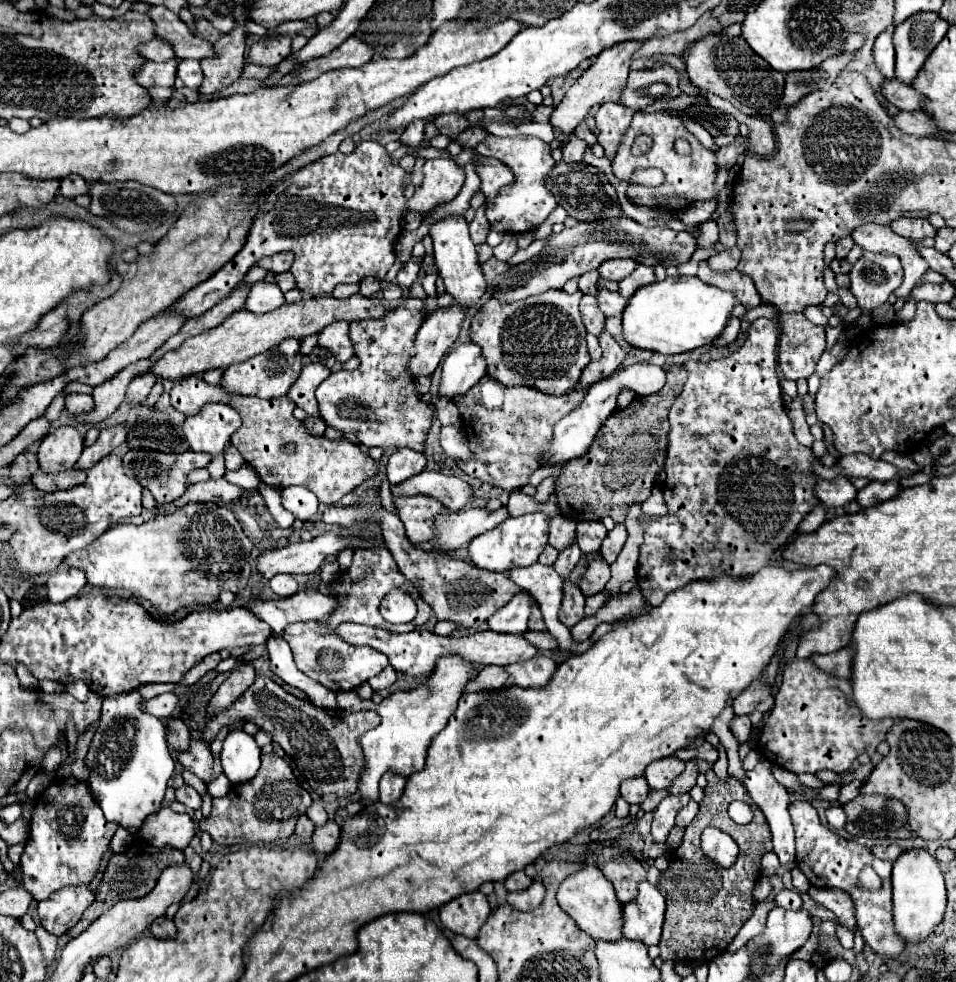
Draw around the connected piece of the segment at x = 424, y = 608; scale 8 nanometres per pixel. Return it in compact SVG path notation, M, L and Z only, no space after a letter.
M417 597L417 601L419 601L419 613L417 613L417 617L413 619L413 621L409 621L409 623L405 623L405 627L401 625L401 629L417 629L417 627L421 627L427 619L429 619L429 615L431 615L431 607L421 599L421 597Z

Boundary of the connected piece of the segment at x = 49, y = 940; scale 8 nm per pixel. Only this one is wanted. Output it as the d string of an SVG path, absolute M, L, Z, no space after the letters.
M37 927L35 929L35 935L37 935L37 939L39 939L39 943L43 945L43 955L45 955L45 961L47 963L51 963L55 957L57 957L57 937L55 935L51 935L49 931L45 931L43 927Z

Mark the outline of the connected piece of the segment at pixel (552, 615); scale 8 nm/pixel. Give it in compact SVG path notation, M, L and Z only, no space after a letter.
M533 563L529 567L515 567L509 571L509 577L535 597L535 601L541 607L543 621L549 633L559 643L559 649L585 653L591 647L587 645L587 641L573 641L571 631L557 617L561 607L561 595L563 595L563 579L553 567L541 563Z

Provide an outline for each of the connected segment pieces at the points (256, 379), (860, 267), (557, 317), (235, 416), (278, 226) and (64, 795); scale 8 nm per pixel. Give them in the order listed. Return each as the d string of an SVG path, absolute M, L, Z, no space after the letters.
M285 339L281 345L275 345L273 351L259 353L243 363L235 363L225 369L223 373L223 389L227 393L239 393L239 395L255 395L263 399L273 399L273 397L283 397L291 389L291 385L299 379L301 369L303 369L303 355L299 353L301 341L299 339Z
M863 251L853 263L851 271L851 293L855 295L861 309L871 311L887 301L887 297L901 285L903 267L897 255Z
M549 289L541 295L531 295L521 301L501 303L497 297L489 297L471 321L471 341L477 343L487 361L487 375L503 385L533 387L547 395L563 395L575 389L583 367L591 361L585 345L585 325L579 315L579 301L583 293L565 293L563 289Z
M207 403L205 409L195 415L195 417L187 417L185 423L183 423L183 435L185 435L185 441L189 445L191 451L195 453L207 453L211 457L217 457L223 453L225 445L229 443L229 437L231 433L239 427L239 413L235 409L231 409L229 405L223 405L223 403Z
M363 141L353 153L333 153L317 159L315 163L309 163L289 175L287 179L275 183L271 191L265 195L265 201L261 205L259 215L253 219L253 225L249 229L247 241L243 249L225 263L215 275L211 275L203 285L197 285L191 289L191 293L185 293L179 301L179 305L173 305L171 309L183 309L187 317L197 317L199 313L205 313L213 305L217 305L223 297L227 297L247 275L247 271L263 257L281 253L281 251L293 251L295 259L291 265L291 273L295 277L295 287L299 291L309 293L311 297L329 295L335 285L339 283L361 283L365 277L383 279L385 273L395 263L395 243L401 233L401 221L407 211L415 211L419 215L429 213L435 205L453 201L465 181L465 171L451 159L429 159L423 165L423 181L415 187L415 195L411 199L405 199L405 189L411 185L411 173L405 171L399 165L391 165L389 153L383 145L375 141Z
M73 777L55 779L35 801L29 841L21 855L21 871L23 887L35 901L43 901L61 887L87 885L95 877L99 861L119 825L105 819L103 811L91 797L87 783Z

